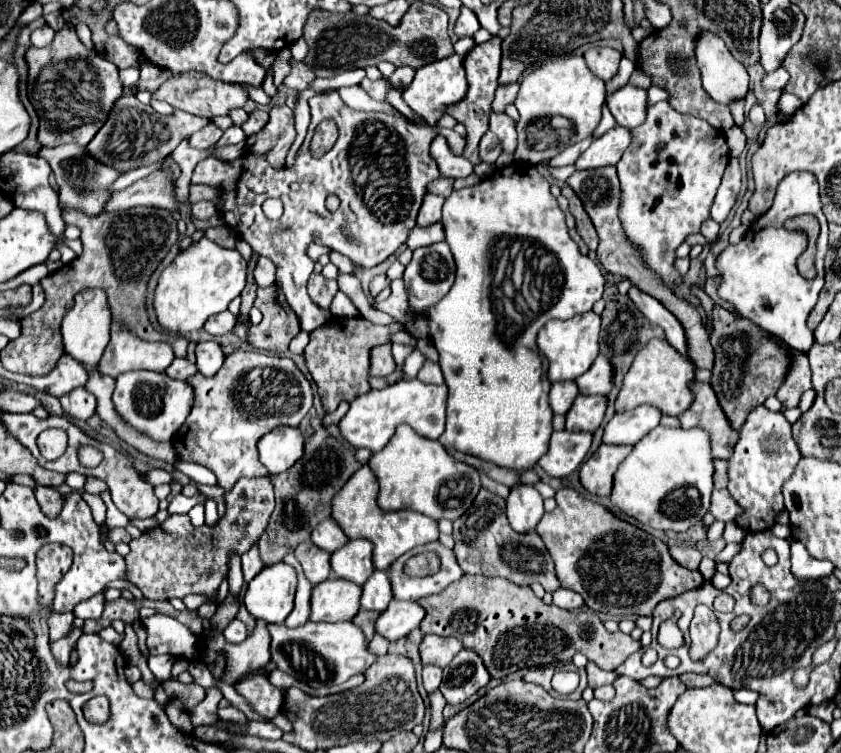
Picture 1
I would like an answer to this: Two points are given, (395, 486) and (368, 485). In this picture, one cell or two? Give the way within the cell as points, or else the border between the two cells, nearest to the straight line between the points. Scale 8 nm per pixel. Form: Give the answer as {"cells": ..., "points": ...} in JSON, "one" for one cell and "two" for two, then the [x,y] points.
{"cells":"two","points":[[368,464],[379,482],[377,501],[381,509],[387,511],[412,509],[438,521]]}

